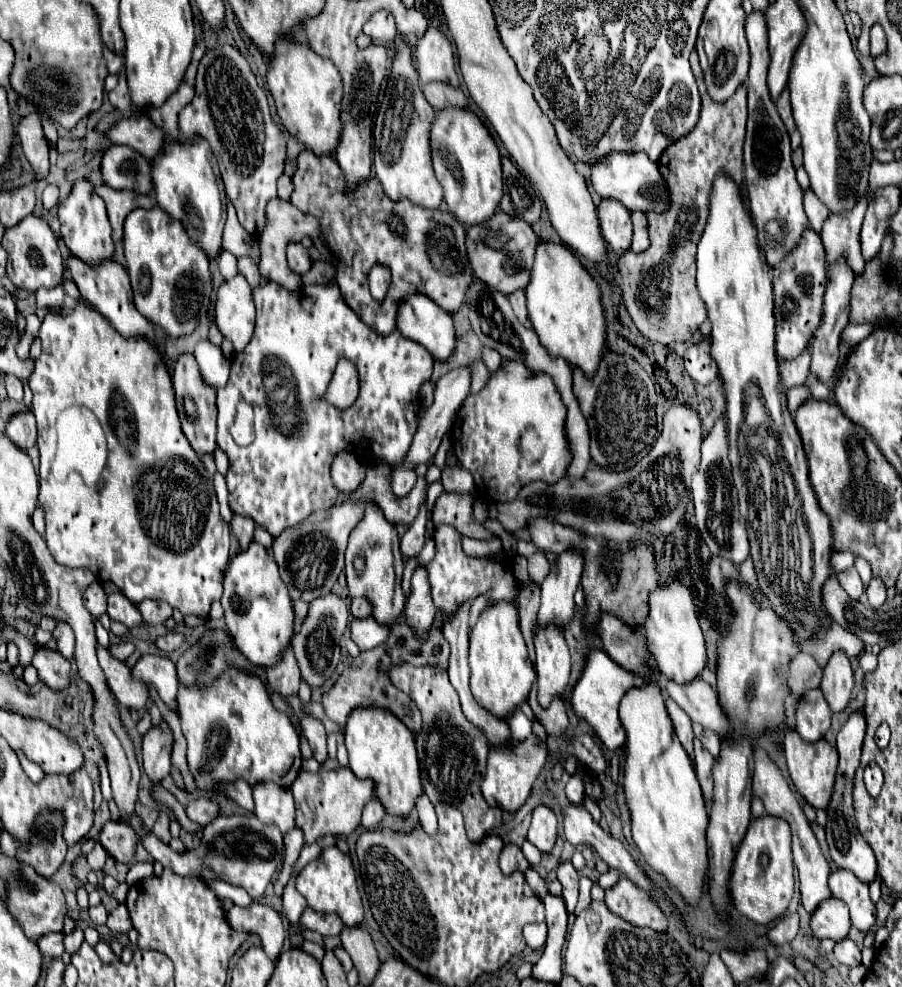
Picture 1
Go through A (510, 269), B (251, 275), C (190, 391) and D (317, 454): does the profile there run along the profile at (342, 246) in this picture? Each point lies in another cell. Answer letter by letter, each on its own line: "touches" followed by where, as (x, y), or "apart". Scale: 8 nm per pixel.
A: touches (467, 254)
B: apart
C: apart
D: touches (357, 314)

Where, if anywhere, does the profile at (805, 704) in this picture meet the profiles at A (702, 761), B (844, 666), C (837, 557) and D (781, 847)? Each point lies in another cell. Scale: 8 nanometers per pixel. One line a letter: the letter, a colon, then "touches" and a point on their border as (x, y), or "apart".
A: apart
B: touches (826, 700)
C: apart
D: apart

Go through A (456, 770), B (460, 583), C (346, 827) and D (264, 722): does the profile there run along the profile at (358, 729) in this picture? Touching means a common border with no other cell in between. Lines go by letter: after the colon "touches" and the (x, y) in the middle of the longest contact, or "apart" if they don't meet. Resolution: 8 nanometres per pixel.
A: touches (418, 764)
B: apart
C: touches (365, 779)
D: apart

